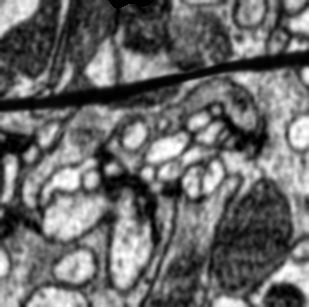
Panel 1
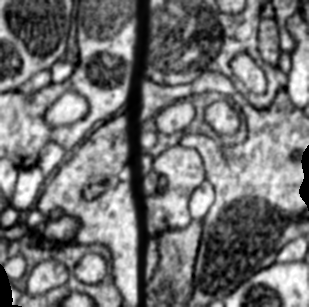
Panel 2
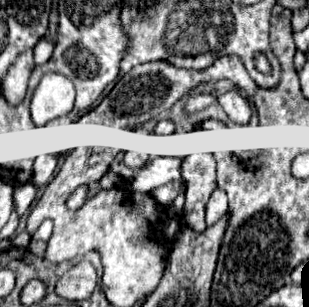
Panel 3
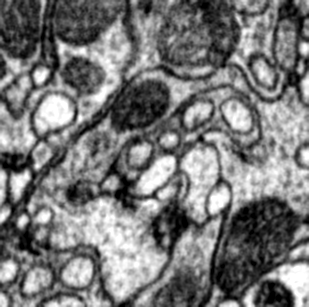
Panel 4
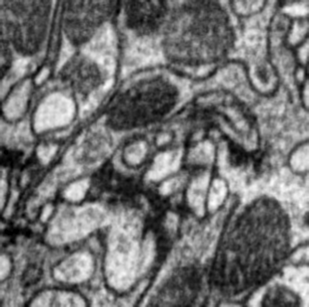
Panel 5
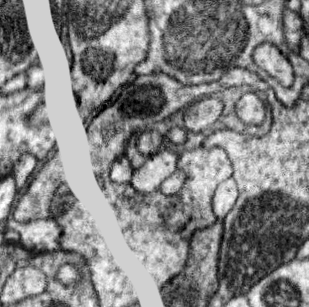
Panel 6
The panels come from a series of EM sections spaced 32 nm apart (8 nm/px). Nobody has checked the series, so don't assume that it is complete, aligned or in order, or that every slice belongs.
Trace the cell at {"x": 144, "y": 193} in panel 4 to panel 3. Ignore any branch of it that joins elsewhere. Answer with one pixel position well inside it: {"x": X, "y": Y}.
{"x": 164, "y": 169}

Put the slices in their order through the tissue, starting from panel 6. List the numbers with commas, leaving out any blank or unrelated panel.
6, 2, 4, 3, 5, 1

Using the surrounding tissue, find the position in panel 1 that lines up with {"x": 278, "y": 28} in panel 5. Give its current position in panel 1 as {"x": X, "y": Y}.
{"x": 278, "y": 46}

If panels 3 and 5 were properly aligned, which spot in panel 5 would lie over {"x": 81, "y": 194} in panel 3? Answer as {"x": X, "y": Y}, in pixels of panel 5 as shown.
{"x": 81, "y": 186}

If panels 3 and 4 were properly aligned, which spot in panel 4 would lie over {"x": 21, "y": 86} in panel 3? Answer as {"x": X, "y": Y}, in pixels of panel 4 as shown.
{"x": 21, "y": 105}

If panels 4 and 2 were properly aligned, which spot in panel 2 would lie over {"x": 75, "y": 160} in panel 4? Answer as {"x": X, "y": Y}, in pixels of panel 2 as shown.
{"x": 90, "y": 156}

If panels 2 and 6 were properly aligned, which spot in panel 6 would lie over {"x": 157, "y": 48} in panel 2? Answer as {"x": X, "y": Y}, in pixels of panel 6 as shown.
{"x": 182, "y": 48}

